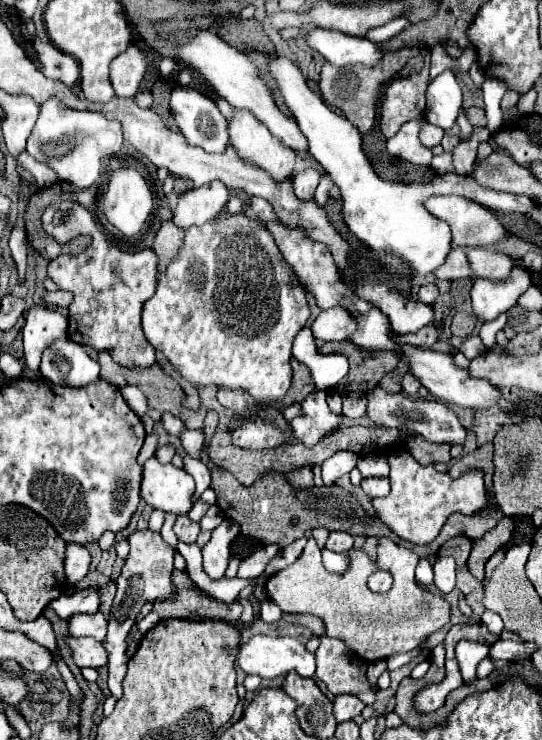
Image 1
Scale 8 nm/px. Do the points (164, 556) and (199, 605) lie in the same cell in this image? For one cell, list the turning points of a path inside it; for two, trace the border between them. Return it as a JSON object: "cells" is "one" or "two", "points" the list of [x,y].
{"cells":"two","points":[[153,605],[161,603],[163,601],[171,602],[174,600],[174,598],[177,597],[177,588],[173,587],[172,582],[172,572],[175,569]]}

